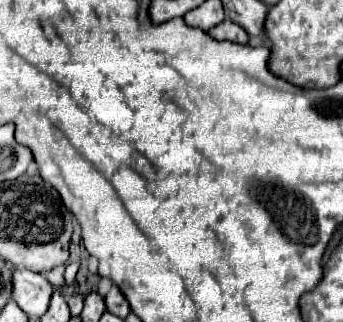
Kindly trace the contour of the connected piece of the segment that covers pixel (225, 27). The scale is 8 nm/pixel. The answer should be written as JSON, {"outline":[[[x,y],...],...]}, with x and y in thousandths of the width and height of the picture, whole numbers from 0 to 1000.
{"outline":[[[668,59],[644,65],[633,84],[615,84],[603,102],[609,102],[621,121],[638,121],[638,127],[679,127],[679,134],[708,134],[708,140],[714,140],[720,121],[726,121],[720,96],[714,96],[703,78],[668,65]]]}

